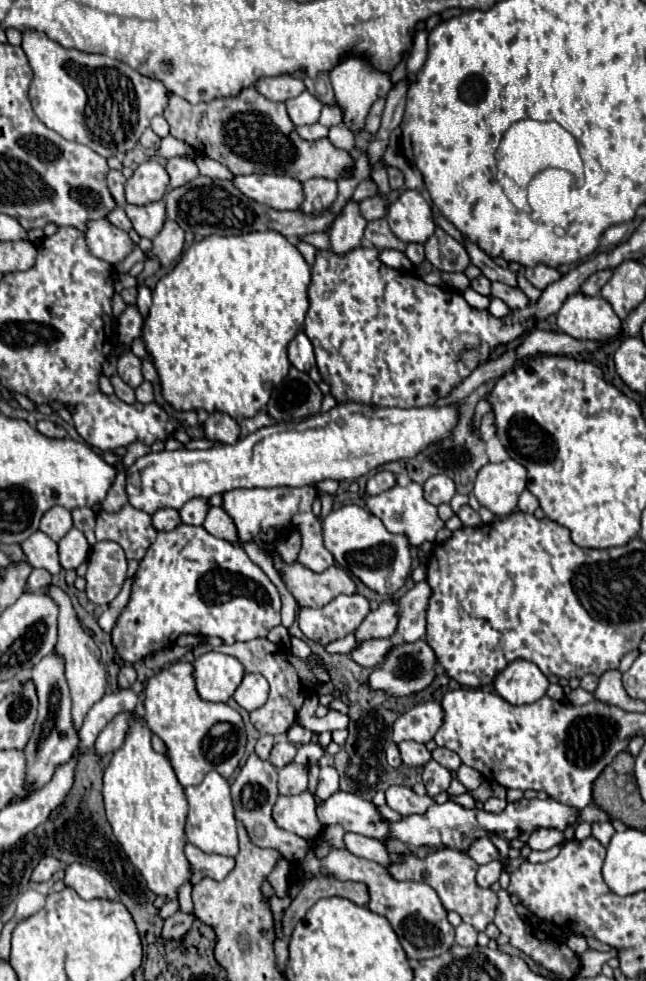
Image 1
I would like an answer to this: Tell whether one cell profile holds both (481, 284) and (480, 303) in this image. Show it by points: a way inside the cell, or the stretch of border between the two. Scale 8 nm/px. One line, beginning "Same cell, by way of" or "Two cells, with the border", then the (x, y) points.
Two cells, with the border (470, 287), (472, 288), (472, 290), (478, 292), (478, 294), (482, 294), (482, 296), (491, 297)

